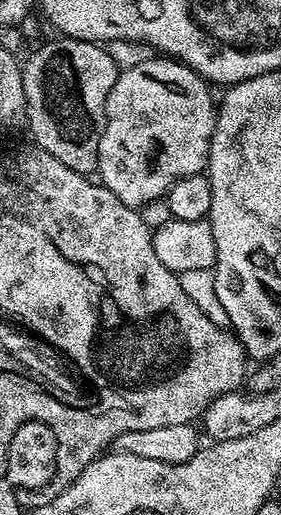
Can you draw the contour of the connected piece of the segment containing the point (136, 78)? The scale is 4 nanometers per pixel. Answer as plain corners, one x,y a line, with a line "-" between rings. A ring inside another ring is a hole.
155,57
120,70
107,98
107,117
99,138
98,178
126,207
140,209
166,196
179,179
198,175
207,166
211,135
215,132
216,104
211,104
212,88
185,64
170,57

